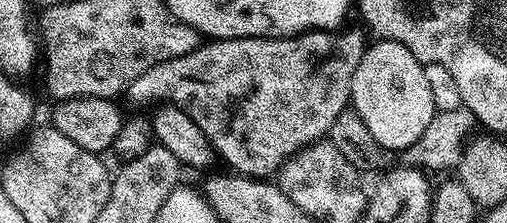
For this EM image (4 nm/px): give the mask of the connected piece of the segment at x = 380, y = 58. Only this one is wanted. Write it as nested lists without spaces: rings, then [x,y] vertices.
[[[390,39],[366,46],[351,80],[352,110],[371,129],[371,137],[390,153],[401,153],[422,137],[435,114],[425,68],[403,45]]]

